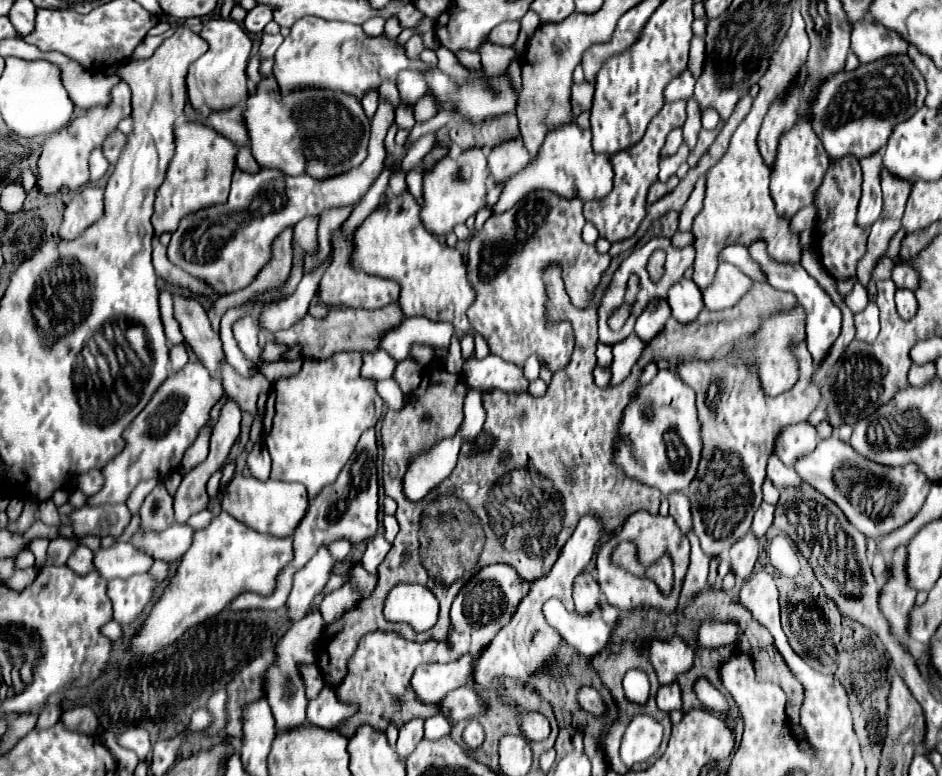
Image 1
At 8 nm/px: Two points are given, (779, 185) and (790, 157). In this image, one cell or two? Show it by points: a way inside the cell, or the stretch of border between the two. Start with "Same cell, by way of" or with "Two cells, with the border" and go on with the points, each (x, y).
Same cell, by way of (794, 176)

